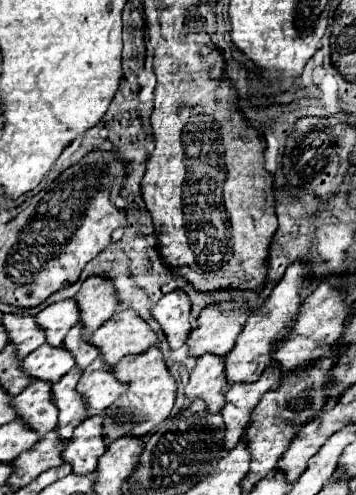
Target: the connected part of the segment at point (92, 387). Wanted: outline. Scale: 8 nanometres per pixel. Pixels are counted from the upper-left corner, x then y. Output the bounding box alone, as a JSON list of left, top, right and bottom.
[76,358,128,418]

